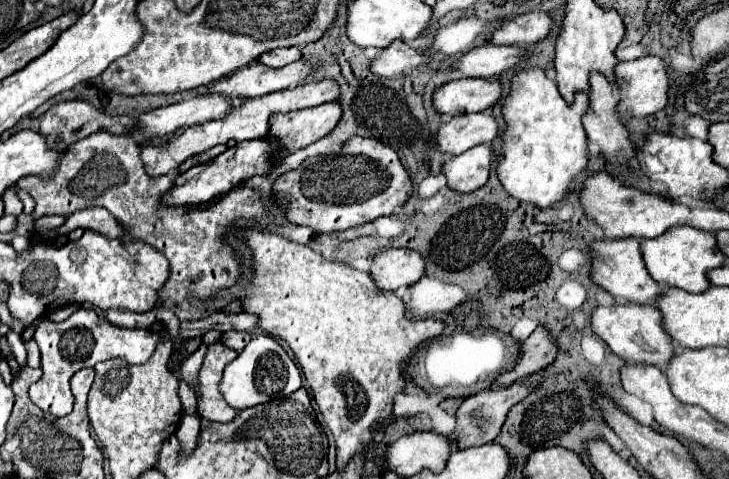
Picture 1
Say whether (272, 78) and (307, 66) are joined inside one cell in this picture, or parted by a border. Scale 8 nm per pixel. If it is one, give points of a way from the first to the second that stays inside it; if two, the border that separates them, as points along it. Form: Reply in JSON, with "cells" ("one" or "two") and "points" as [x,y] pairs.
{"cells":"one","points":[[291,77]]}

